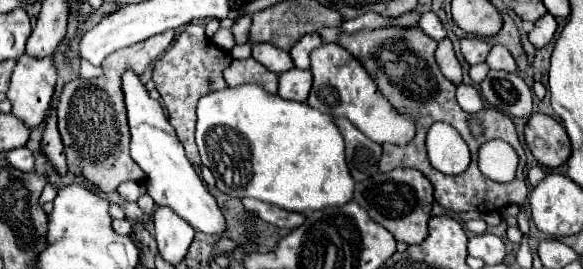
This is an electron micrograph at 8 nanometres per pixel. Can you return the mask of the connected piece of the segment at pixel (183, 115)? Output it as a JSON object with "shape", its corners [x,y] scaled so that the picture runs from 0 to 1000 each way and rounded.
{"shape":[[[324,89],[297,156],[297,171],[276,201],[262,253],[262,305],[276,349],[276,372],[290,416],[290,454],[304,491],[304,513],[317,543],[317,572],[331,617],[345,617],[338,535],[334,535],[334,394],[345,357],[389,327],[383,260],[396,238],[396,201],[372,178],[355,134],[348,97]]]}

